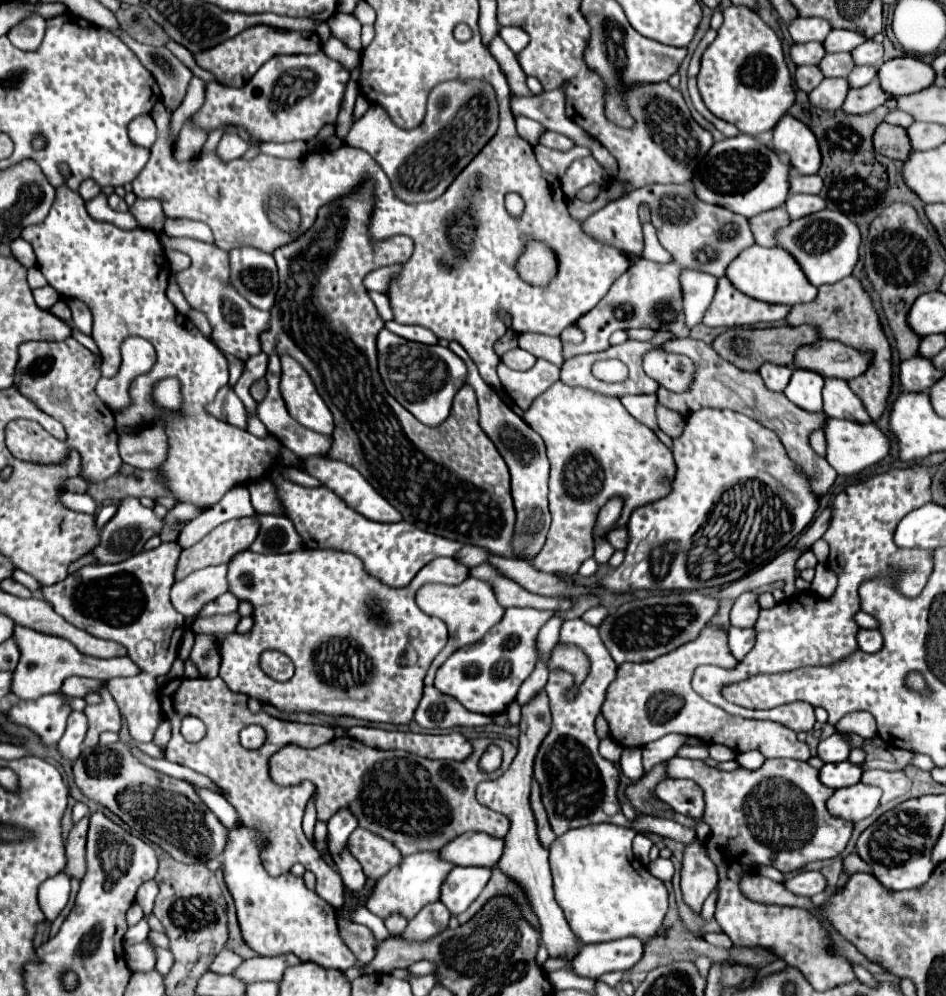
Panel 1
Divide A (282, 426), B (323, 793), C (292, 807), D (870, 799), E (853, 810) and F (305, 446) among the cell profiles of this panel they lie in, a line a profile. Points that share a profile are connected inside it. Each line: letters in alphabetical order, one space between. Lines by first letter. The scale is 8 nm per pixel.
A F
B
C
D E

